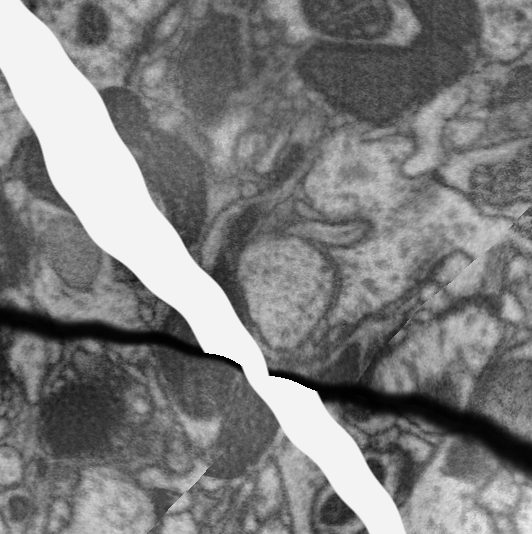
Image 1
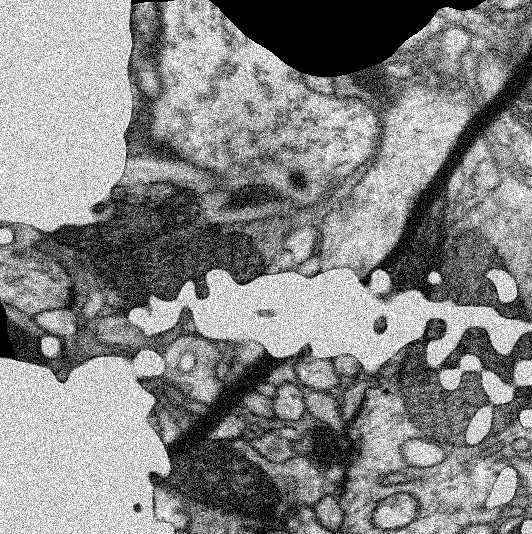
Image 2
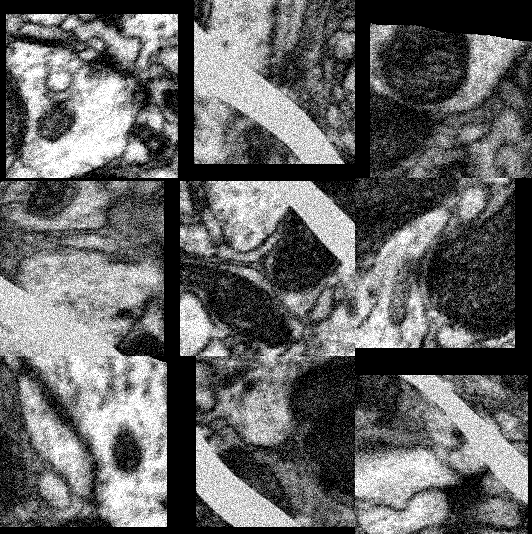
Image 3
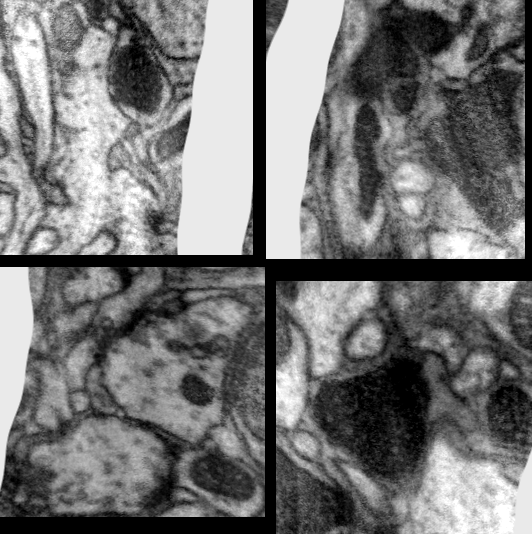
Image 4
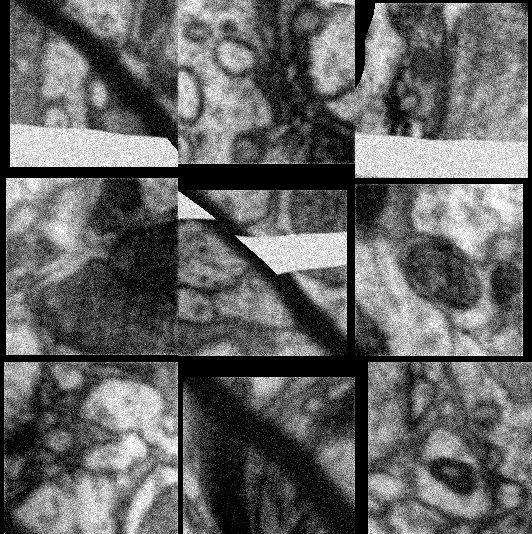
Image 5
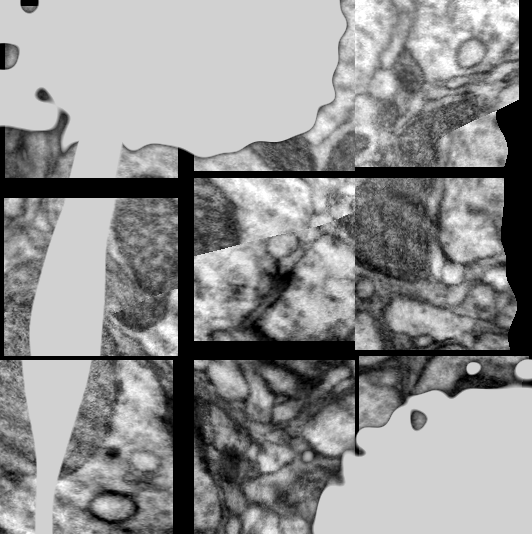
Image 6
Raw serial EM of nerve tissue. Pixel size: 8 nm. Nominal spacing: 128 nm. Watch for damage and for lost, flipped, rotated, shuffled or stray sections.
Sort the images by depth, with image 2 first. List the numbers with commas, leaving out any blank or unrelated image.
2, 6, 5, 4, 3, 1

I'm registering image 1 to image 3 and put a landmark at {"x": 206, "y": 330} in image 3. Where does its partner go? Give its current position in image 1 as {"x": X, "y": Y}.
{"x": 274, "y": 462}

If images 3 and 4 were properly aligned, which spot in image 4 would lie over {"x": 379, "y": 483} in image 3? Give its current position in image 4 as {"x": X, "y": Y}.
{"x": 486, "y": 222}

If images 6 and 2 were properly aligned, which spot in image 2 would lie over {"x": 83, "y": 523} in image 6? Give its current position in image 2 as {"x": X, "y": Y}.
{"x": 445, "y": 496}

